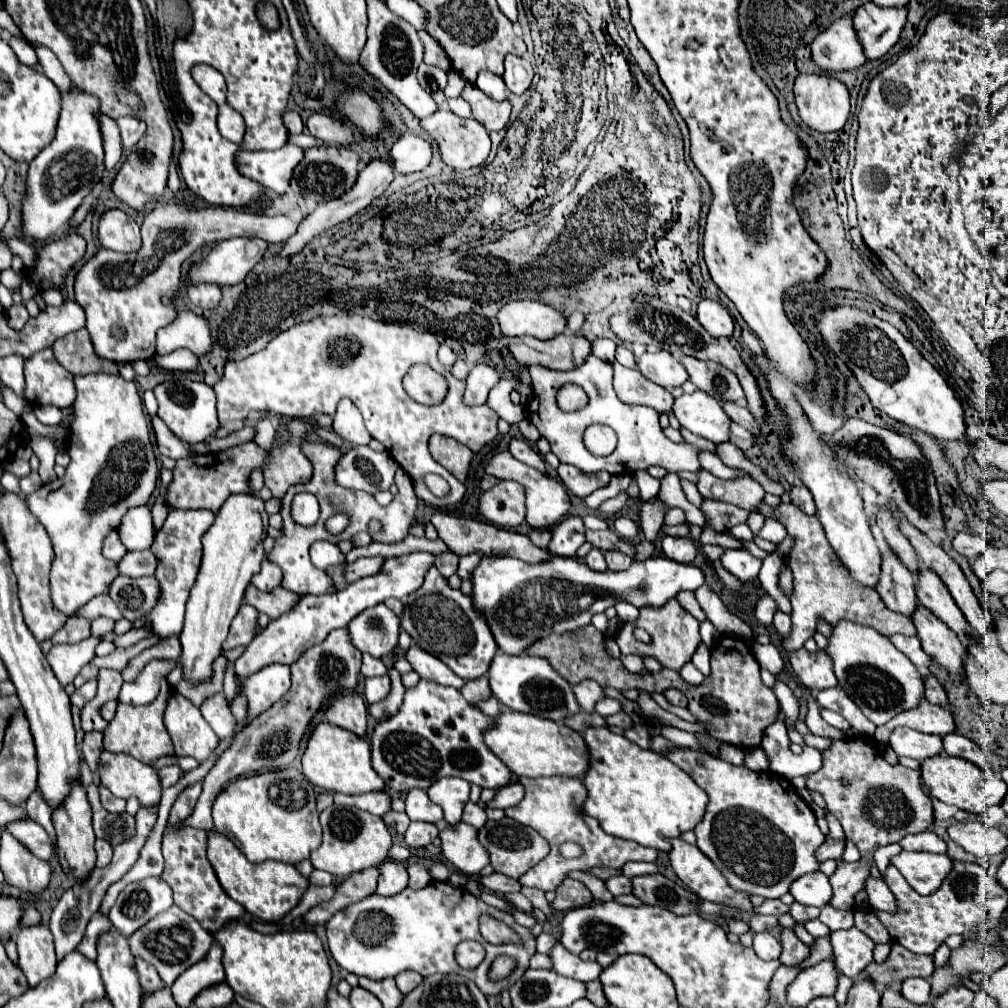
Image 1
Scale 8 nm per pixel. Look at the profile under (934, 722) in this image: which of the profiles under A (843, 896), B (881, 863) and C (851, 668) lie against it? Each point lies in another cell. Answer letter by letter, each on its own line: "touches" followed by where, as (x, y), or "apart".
A: touches (876, 742)
B: apart
C: touches (900, 712)

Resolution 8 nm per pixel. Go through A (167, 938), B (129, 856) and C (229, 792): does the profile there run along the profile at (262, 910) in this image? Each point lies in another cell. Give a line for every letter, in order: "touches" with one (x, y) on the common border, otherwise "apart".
A: apart
B: apart
C: touches (246, 856)

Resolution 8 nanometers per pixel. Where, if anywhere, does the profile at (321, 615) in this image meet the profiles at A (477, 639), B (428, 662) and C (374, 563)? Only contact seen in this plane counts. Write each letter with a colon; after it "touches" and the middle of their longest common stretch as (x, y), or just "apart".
A: touches (422, 583)
B: apart
C: touches (368, 575)

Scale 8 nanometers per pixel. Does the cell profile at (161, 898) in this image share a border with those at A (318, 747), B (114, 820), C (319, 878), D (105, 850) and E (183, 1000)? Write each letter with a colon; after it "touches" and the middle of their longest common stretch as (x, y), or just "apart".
A: apart
B: apart
C: apart
D: apart
E: apart

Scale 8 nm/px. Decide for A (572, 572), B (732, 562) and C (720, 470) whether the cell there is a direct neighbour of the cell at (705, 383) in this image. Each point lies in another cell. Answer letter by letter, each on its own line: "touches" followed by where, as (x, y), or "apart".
A: apart
B: apart
C: apart

